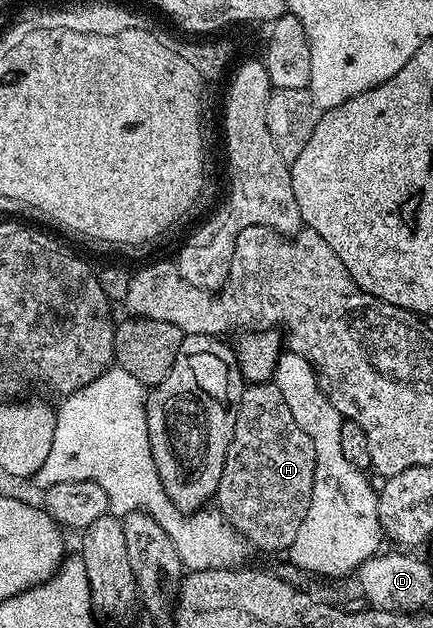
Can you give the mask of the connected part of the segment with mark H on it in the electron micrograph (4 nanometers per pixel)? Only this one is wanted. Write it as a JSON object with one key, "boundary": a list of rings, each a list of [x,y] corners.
{"boundary":[[[273,382],[248,383],[241,394],[233,442],[213,497],[218,511],[243,535],[252,549],[283,552],[290,549],[313,494],[313,442],[297,426],[281,390]]]}

